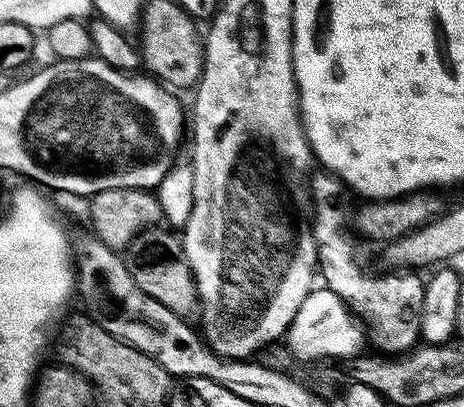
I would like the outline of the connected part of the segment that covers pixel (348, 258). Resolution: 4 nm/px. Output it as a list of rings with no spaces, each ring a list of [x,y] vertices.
[[[317,169],[309,179],[309,190],[317,266],[320,278],[325,278],[324,286],[343,299],[354,316],[363,320],[368,338],[373,338],[378,352],[397,357],[416,348],[421,339],[420,314],[423,313],[426,280],[422,277],[420,279],[417,276],[420,274],[413,269],[389,269],[386,275],[372,275],[365,271],[357,256],[358,240],[347,226],[351,219],[351,195],[345,184],[328,171]]]

